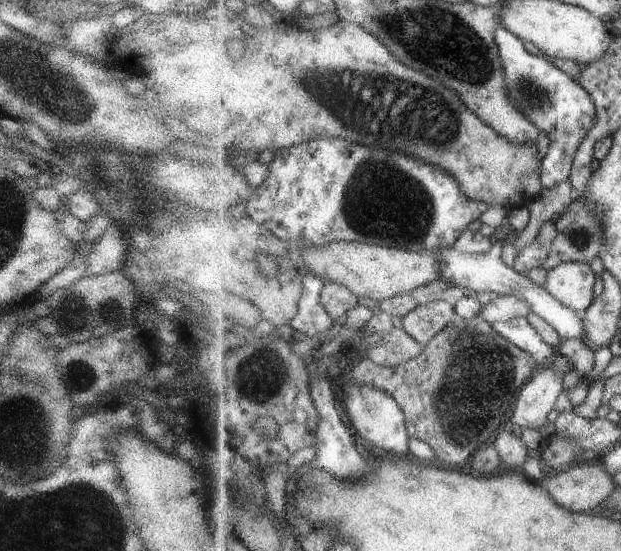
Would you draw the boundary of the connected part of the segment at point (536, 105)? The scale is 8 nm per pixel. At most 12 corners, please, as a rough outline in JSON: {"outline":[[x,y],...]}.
{"outline":[[501,27],[509,99],[549,140],[541,183],[570,177],[596,103]]}

